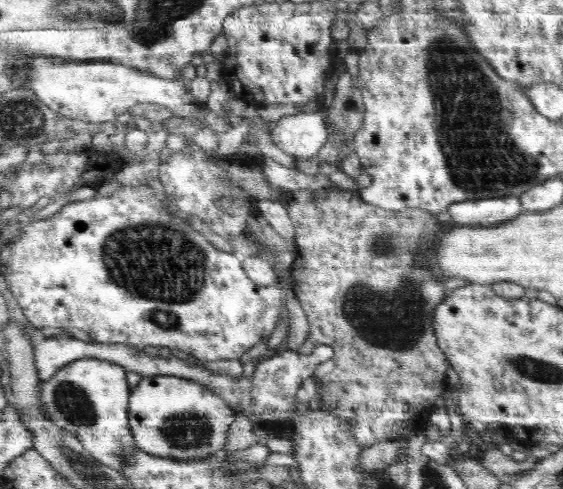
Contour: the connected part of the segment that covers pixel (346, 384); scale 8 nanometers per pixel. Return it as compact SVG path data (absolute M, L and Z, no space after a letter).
M337 186L316 193L310 191L310 189L296 190L292 192L292 198L286 202L285 208L295 229L296 258L290 268L292 289L302 303L304 312L308 317L308 323L310 323L310 336L300 347L299 353L312 354L316 349L324 347L329 349L332 355L330 359L319 364L313 374L320 386L318 399L323 402L323 408L327 410L330 416L337 416L347 422L349 434L364 449L370 448L370 446L374 446L376 442L382 442L382 440L398 440L398 437L405 436L409 438L428 421L432 411L436 410L440 404L442 395L449 388L446 382L446 370L448 370L449 361L443 350L438 347L435 332L432 328L435 308L448 296L449 292L444 291L442 282L436 278L436 274L432 274L416 256L416 254L424 254L424 250L420 250L420 248L435 247L436 232L442 230L440 228L441 222L436 221L436 215L421 209L386 211L360 199L359 189L351 191Z

